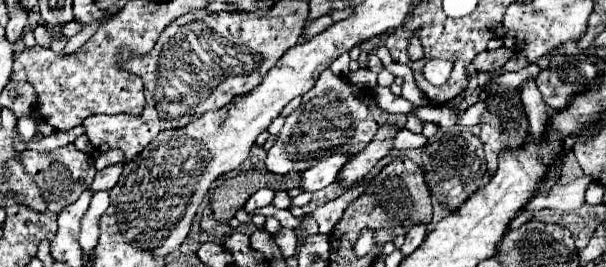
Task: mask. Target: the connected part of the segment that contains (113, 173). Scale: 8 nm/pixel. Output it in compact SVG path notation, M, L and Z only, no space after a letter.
M115 163L115 165L109 165L109 167L101 169L101 171L97 171L97 175L95 175L95 179L93 179L89 189L93 189L93 191L111 189L117 183L117 179L119 179L121 169L123 169L123 163Z

